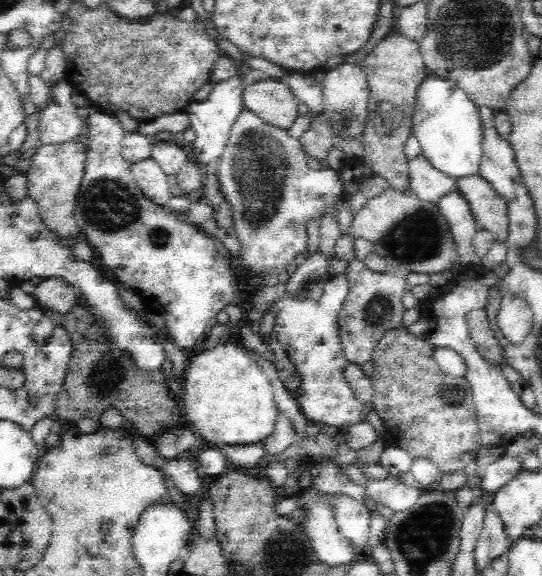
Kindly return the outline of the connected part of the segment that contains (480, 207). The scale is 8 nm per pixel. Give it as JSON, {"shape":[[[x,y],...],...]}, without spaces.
{"shape":[[[478,174],[456,182],[456,190],[460,190],[470,202],[478,228],[492,232],[494,242],[498,244],[506,242],[510,234],[510,212],[506,200],[500,198]]]}

